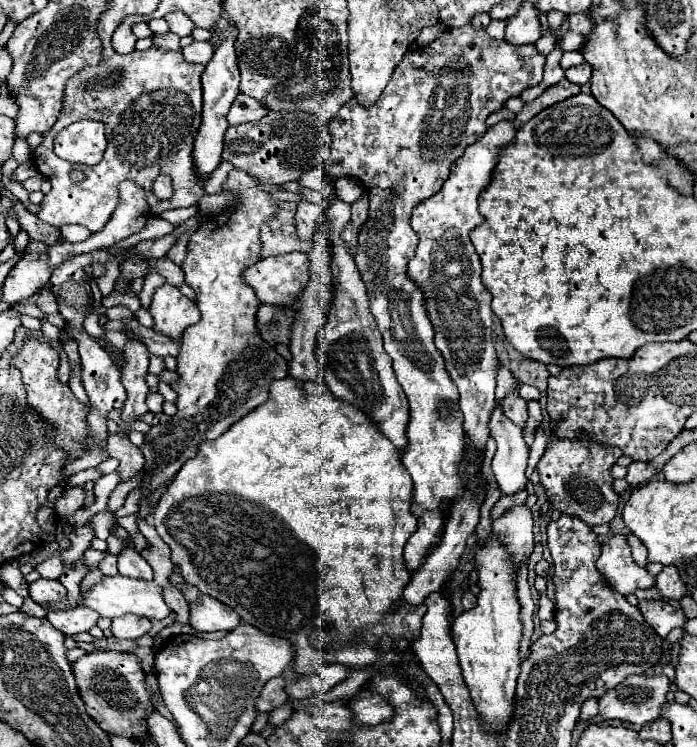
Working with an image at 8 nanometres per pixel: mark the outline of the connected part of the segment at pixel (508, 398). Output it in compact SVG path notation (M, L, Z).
M516 382L516 384L514 384L514 392L506 394L500 404L502 404L504 416L506 416L508 420L512 420L514 424L522 426L522 424L528 420L528 408L526 408L526 400L518 394L518 388L520 388L520 384Z

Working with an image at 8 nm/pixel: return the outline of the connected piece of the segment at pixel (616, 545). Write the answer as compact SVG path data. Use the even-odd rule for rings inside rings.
M612 534L602 544L602 552L596 560L596 568L600 570L608 586L612 586L622 596L628 596L638 588L654 586L656 582L654 576L648 574L646 568L638 566L632 560L630 546L624 534Z

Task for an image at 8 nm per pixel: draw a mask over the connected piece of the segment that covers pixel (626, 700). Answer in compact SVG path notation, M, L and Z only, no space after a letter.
M632 674L630 678L626 678L626 682L620 684L618 690L610 690L600 698L600 716L604 720L622 720L622 722L630 722L636 726L654 722L660 718L660 710L666 702L670 690L670 680L664 674Z

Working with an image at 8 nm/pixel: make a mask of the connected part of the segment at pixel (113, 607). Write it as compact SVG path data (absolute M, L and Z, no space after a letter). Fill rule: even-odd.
M120 574L118 576L104 576L100 582L92 584L88 590L84 590L82 606L98 612L104 618L118 618L124 614L134 614L134 616L144 616L150 620L162 620L170 614L170 608L162 600L162 590L154 582L126 578Z

